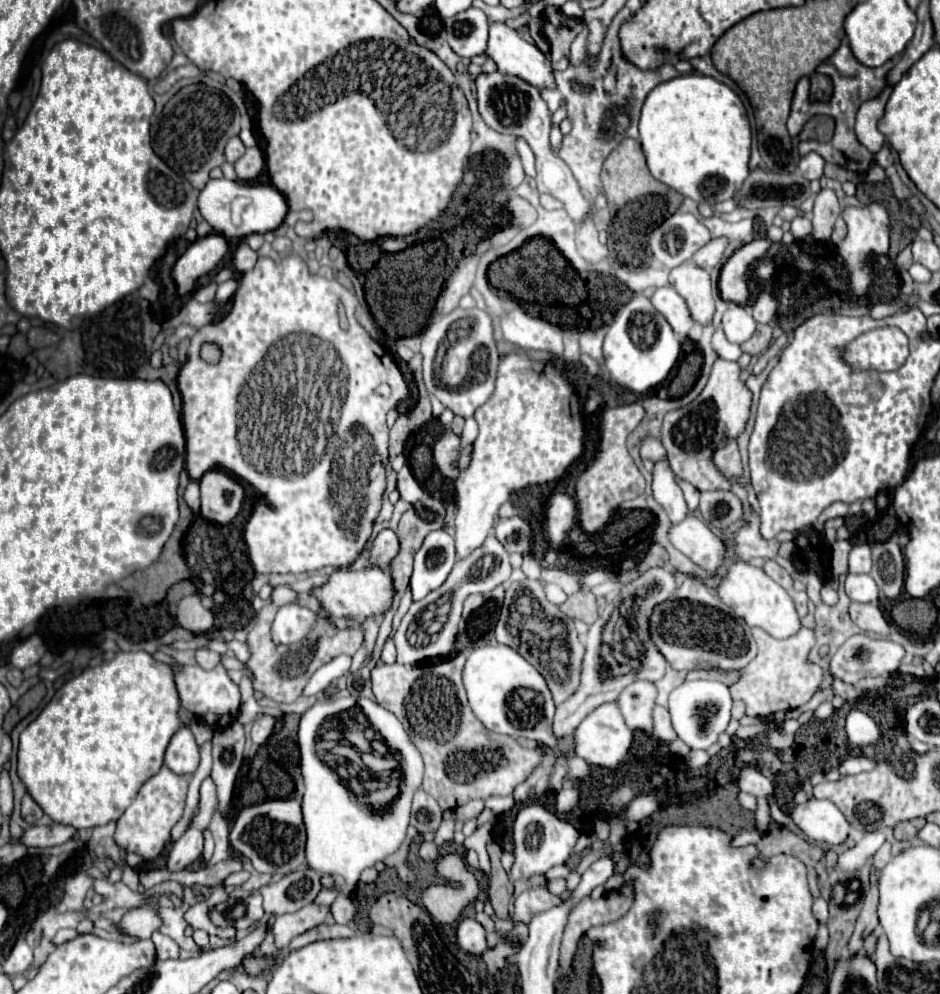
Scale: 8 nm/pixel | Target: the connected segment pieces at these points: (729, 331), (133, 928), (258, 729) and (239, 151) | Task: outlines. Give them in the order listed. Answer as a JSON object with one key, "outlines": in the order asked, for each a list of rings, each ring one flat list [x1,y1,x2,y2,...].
{"outlines":[[[729,304,729,310,723,314,723,330,729,342,735,344,747,342,755,332,755,320,751,316,751,308]],[[155,902,131,910,129,914,123,916,123,920,119,924,121,932,127,932,127,934,133,934,133,936,139,936,139,938,151,938,151,934,159,926,161,926,161,920,155,914]],[[269,714,257,718,255,724,253,724,253,728,251,728,251,740,253,740,255,744,267,742,267,738,273,734,275,722,277,722,277,718,275,718,275,716,269,716]],[[239,136,229,138,229,142,227,142,227,146,225,146,225,158,227,158,227,162,233,164,233,162,239,160,243,154,245,154,245,146,243,146,241,138,239,138]]]}

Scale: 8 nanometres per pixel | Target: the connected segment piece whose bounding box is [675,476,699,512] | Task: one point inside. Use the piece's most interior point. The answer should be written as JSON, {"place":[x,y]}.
{"place":[691,493]}

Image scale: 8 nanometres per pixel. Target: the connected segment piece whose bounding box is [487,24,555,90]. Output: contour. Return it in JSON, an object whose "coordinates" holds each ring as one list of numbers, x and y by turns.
{"coordinates":[[489,24,489,46,487,54,495,60,499,72,517,76,525,80,527,84,543,90,543,88,555,88,555,78,553,78,553,68,549,58,531,42,527,42,523,36,519,36,513,28,505,24]]}

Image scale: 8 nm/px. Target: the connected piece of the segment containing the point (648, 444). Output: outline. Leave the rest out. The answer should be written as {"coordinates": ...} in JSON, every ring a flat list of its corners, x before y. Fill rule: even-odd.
{"coordinates":[[645,438,645,440,641,442,641,456,647,458,647,460,651,460,651,462,663,462,663,460,667,458,665,448,663,448,661,442,655,440,655,438]]}

